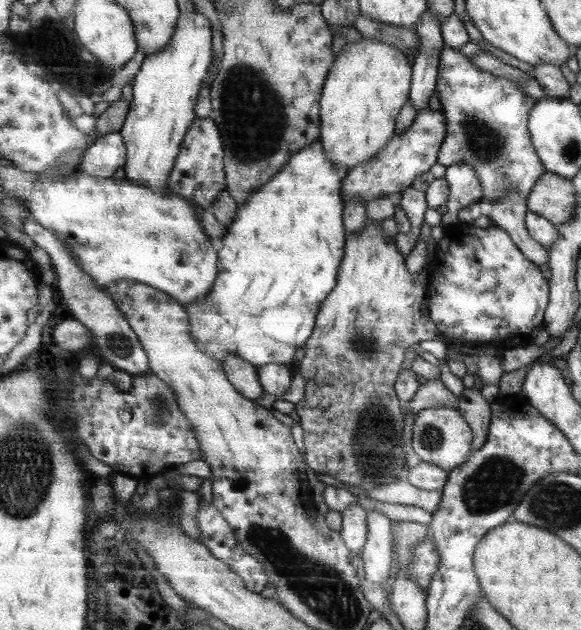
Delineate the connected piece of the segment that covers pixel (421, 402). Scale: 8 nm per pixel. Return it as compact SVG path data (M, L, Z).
M436 378L421 384L411 401L402 404L402 412L405 414L407 410L412 410L415 414L427 408L452 408L457 404L456 400L457 398L445 388L439 378Z

